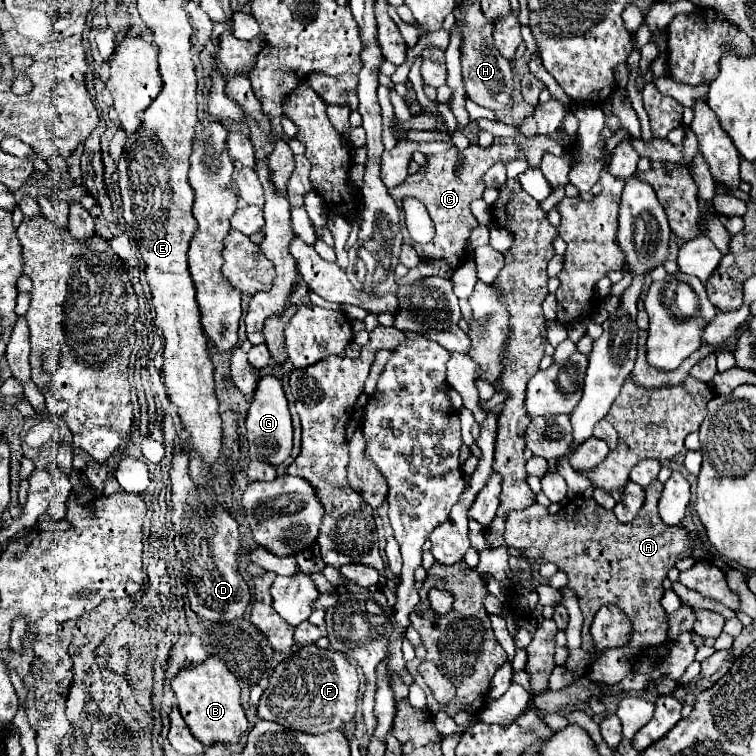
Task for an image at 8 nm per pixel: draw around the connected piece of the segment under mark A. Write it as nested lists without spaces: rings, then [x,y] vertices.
[[[654,480],[648,488],[646,488],[646,502],[640,508],[640,514],[628,522],[622,524],[618,522],[618,518],[614,516],[612,510],[602,508],[594,498],[582,498],[576,496],[572,498],[558,514],[548,514],[548,510],[540,504],[532,504],[530,508],[524,510],[514,510],[506,514],[506,530],[504,530],[504,540],[508,546],[512,548],[520,548],[524,550],[524,558],[528,562],[534,560],[542,560],[542,562],[554,562],[562,572],[568,574],[568,586],[572,590],[578,592],[580,596],[580,610],[584,614],[584,626],[582,626],[582,648],[584,650],[592,650],[592,636],[590,636],[590,624],[594,614],[600,610],[600,606],[604,604],[616,604],[620,606],[628,618],[634,624],[634,632],[632,632],[632,640],[626,648],[616,648],[610,652],[602,652],[598,656],[598,660],[590,666],[588,670],[588,678],[596,680],[596,682],[604,682],[604,684],[618,684],[630,670],[632,664],[630,660],[648,646],[658,646],[666,640],[666,632],[668,632],[668,618],[664,608],[660,606],[664,588],[662,588],[662,580],[666,578],[666,572],[670,568],[674,568],[674,564],[686,556],[690,556],[690,546],[696,540],[690,532],[686,532],[684,528],[676,526],[666,526],[660,516],[658,516],[658,498],[662,494],[662,484],[658,480]]]

